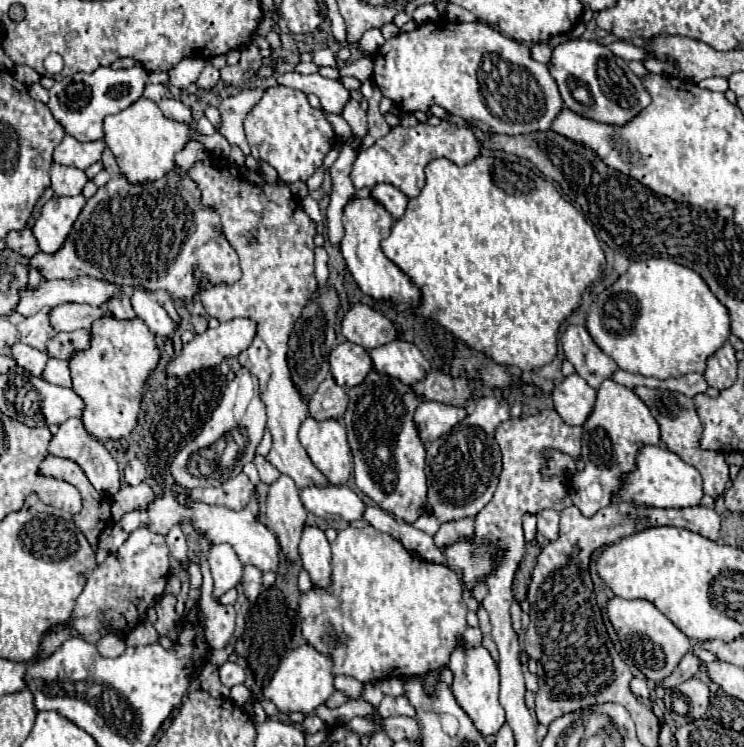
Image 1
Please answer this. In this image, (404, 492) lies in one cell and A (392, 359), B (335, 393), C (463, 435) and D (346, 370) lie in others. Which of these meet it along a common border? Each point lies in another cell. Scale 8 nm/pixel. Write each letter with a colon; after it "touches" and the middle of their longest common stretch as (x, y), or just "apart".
A: touches (392, 376)
B: touches (347, 404)
C: touches (426, 480)
D: touches (362, 380)

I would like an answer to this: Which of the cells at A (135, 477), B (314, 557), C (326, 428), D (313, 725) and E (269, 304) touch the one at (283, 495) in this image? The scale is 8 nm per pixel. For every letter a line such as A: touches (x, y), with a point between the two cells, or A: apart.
A: apart
B: touches (299, 543)
C: apart
D: apart
E: touches (292, 479)

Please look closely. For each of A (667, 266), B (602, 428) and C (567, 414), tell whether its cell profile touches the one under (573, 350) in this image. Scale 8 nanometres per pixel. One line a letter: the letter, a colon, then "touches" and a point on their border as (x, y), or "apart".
A: touches (600, 347)
B: touches (602, 382)
C: touches (585, 381)

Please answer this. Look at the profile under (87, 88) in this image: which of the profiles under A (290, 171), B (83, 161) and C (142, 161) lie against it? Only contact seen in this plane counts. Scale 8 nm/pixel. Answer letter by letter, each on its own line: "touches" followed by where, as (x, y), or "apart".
A: apart
B: touches (83, 141)
C: touches (117, 113)

